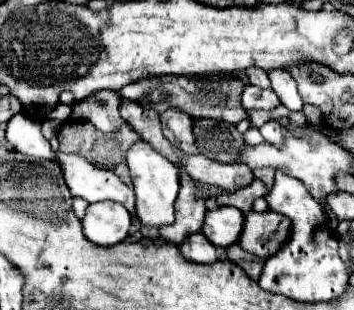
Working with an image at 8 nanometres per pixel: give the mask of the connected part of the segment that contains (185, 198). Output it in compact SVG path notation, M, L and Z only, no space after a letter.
M181 173L181 191L175 203L175 223L169 227L161 227L159 233L163 239L179 245L185 235L201 231L203 219L207 213L207 205L203 197L197 197L197 183L187 173Z

